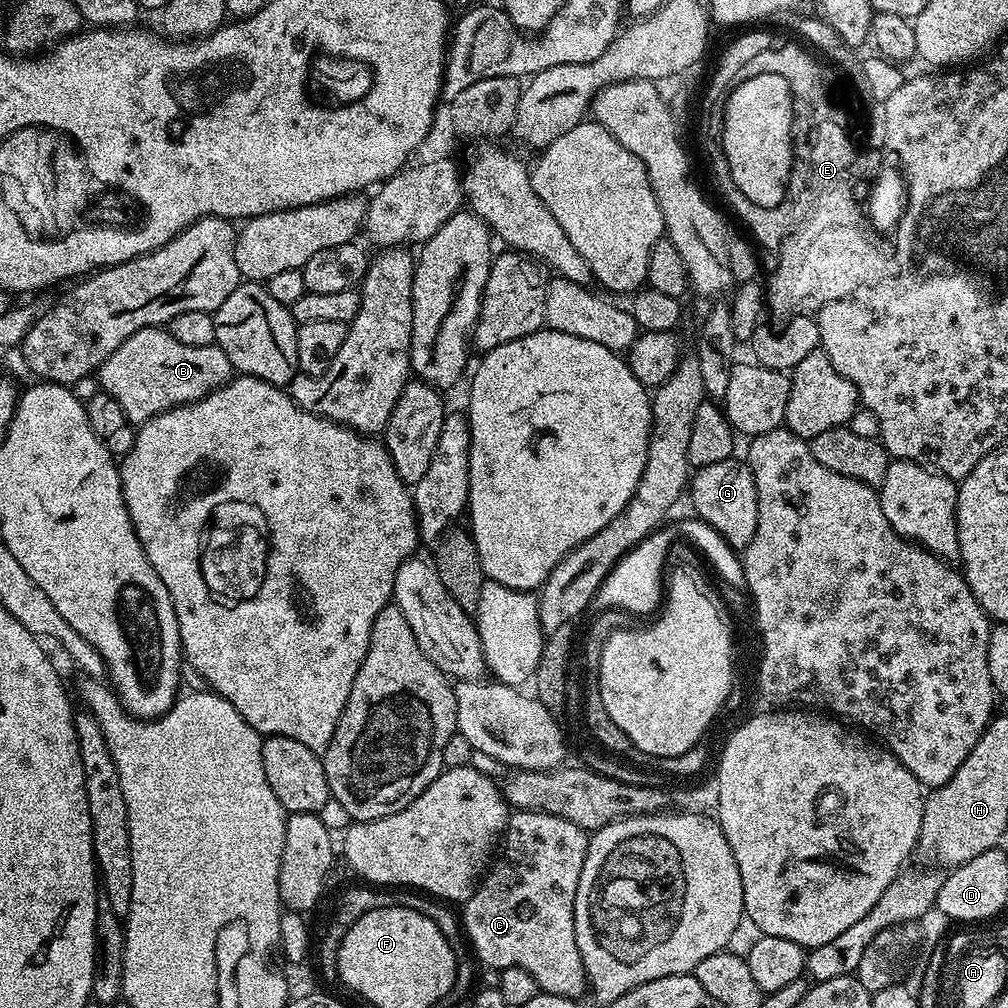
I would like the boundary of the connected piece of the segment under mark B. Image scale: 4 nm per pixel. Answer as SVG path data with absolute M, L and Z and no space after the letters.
M164 326L143 328L98 369L100 387L126 414L126 418L134 426L153 420L158 414L169 412L179 404L193 404L210 394L215 388L227 384L234 375L230 358L216 343L210 346L186 346L186 342L178 342Z

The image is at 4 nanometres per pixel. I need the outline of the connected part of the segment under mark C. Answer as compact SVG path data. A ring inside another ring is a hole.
M516 810L509 815L508 826L502 836L504 857L487 869L486 875L476 885L475 894L463 905L462 931L475 959L483 967L485 964L488 968L499 970L518 966L534 978L540 992L571 1000L583 997L583 992L589 991L588 975L578 950L578 938L574 934L574 902L589 839L589 833L583 828L554 814Z

